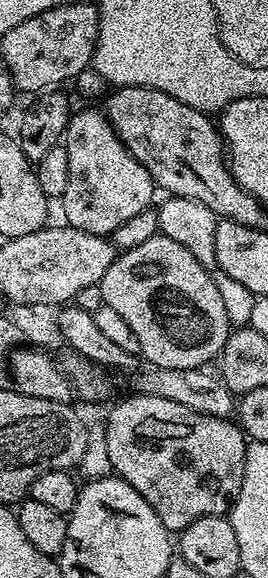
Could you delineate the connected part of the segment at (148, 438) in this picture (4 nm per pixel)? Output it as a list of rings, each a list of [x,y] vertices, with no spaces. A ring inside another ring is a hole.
[[[126,395],[125,399],[118,400],[109,409],[108,420],[102,423],[112,471],[142,493],[169,533],[182,532],[202,517],[227,516],[232,510],[232,500],[238,497],[242,489],[246,469],[249,440],[241,431],[239,422],[231,418],[203,415],[162,396]]]

